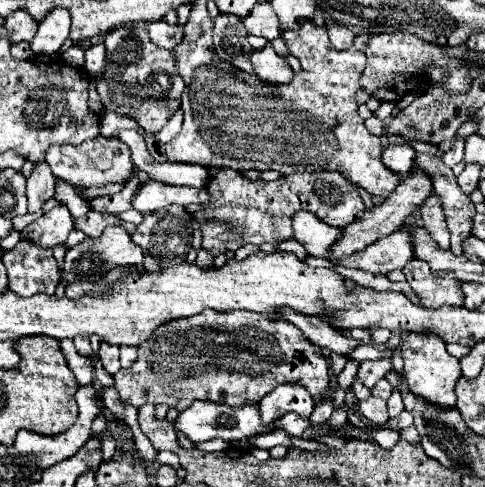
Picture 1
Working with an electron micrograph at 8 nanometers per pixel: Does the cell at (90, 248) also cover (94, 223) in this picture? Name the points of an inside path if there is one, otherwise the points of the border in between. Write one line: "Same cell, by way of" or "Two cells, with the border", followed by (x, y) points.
Two cells, with the border (87, 237), (99, 238), (109, 227), (114, 226), (119, 226), (123, 229), (126, 229), (126, 232), (128, 232), (128, 234), (131, 235)

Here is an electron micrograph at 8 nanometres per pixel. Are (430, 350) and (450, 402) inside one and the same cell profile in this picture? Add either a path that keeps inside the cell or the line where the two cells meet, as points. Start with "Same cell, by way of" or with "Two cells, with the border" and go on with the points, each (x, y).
Same cell, by way of (444, 397)

